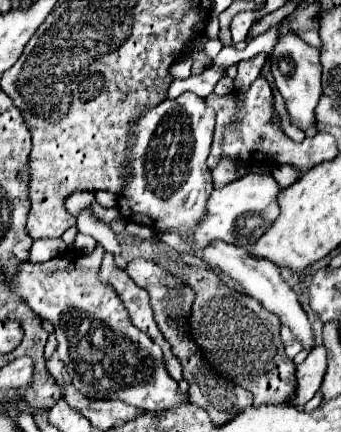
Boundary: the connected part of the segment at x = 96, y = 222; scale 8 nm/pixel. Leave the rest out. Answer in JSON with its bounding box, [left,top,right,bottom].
[77,205,119,255]

